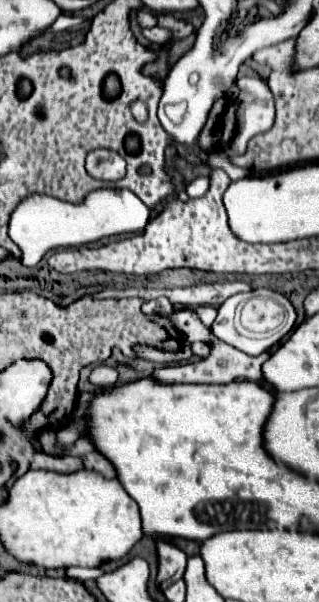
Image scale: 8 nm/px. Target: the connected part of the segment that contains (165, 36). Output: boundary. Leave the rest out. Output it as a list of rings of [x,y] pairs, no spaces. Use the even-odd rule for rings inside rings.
[[[155,26],[155,28],[145,28],[145,30],[143,30],[143,36],[145,36],[147,40],[151,40],[153,44],[161,46],[161,44],[165,44],[165,42],[169,40],[169,36],[171,36],[171,34],[169,34],[169,30]]]

